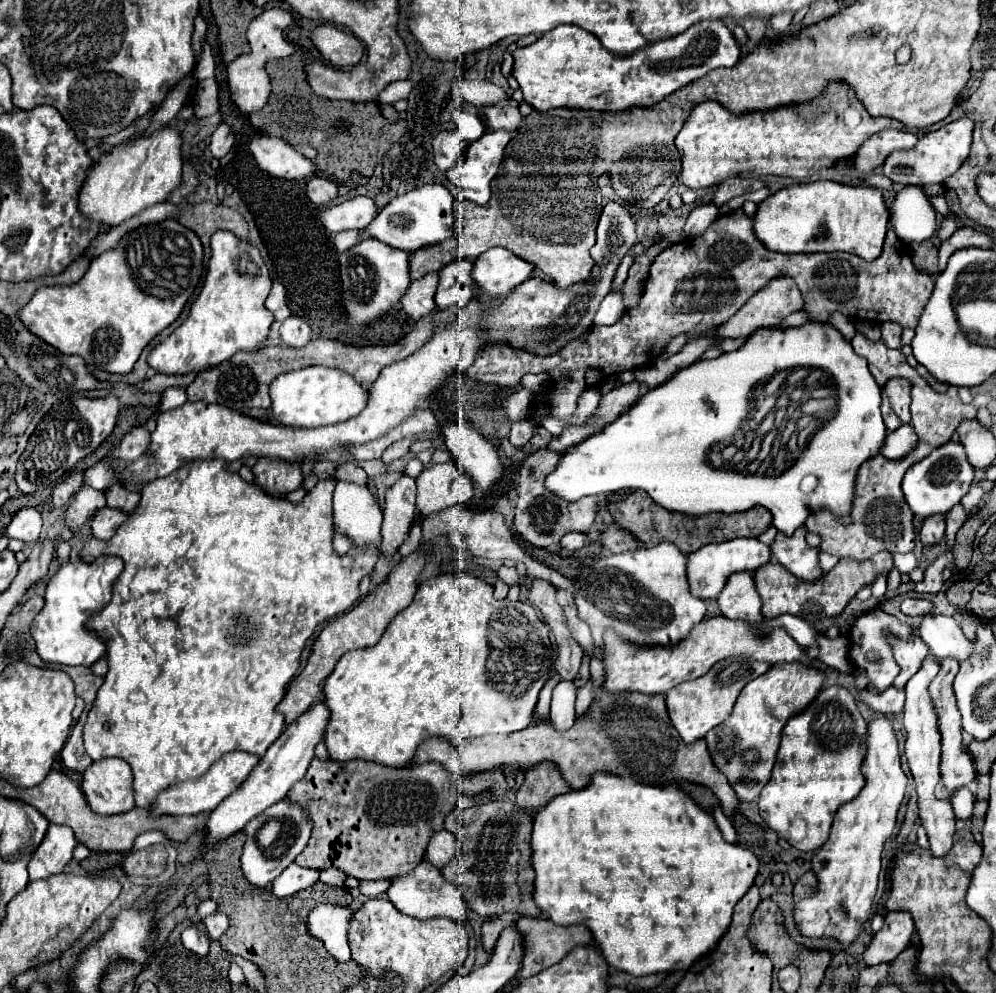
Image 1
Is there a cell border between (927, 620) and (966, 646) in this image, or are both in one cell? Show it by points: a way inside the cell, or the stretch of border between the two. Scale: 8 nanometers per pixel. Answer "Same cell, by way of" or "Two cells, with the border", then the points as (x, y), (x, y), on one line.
Same cell, by way of (946, 640)

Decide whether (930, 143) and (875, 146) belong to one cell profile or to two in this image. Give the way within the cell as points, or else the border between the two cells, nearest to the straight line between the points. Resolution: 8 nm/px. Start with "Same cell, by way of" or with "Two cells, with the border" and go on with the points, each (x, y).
Two cells, with the border (880, 170), (892, 151), (913, 149), (920, 135)

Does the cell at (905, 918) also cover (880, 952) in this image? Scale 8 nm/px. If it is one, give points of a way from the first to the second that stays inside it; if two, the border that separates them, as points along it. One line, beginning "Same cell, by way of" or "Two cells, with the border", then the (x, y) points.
Same cell, by way of (901, 938)

